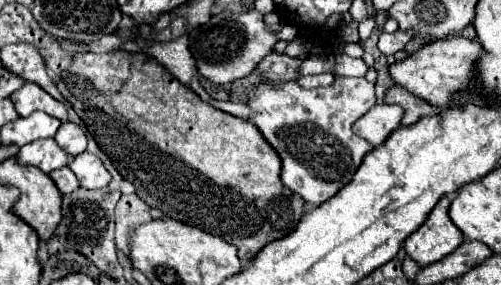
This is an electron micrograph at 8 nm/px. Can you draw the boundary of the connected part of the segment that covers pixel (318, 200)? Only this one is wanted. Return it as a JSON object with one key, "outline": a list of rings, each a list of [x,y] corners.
{"outline":[[[338,76],[326,88],[304,90],[296,82],[282,86],[258,84],[246,102],[254,116],[250,122],[258,126],[264,138],[276,148],[282,158],[282,182],[294,194],[300,194],[308,208],[318,206],[344,188],[362,158],[374,148],[364,138],[352,132],[352,124],[376,104],[374,84],[366,78]]]}

